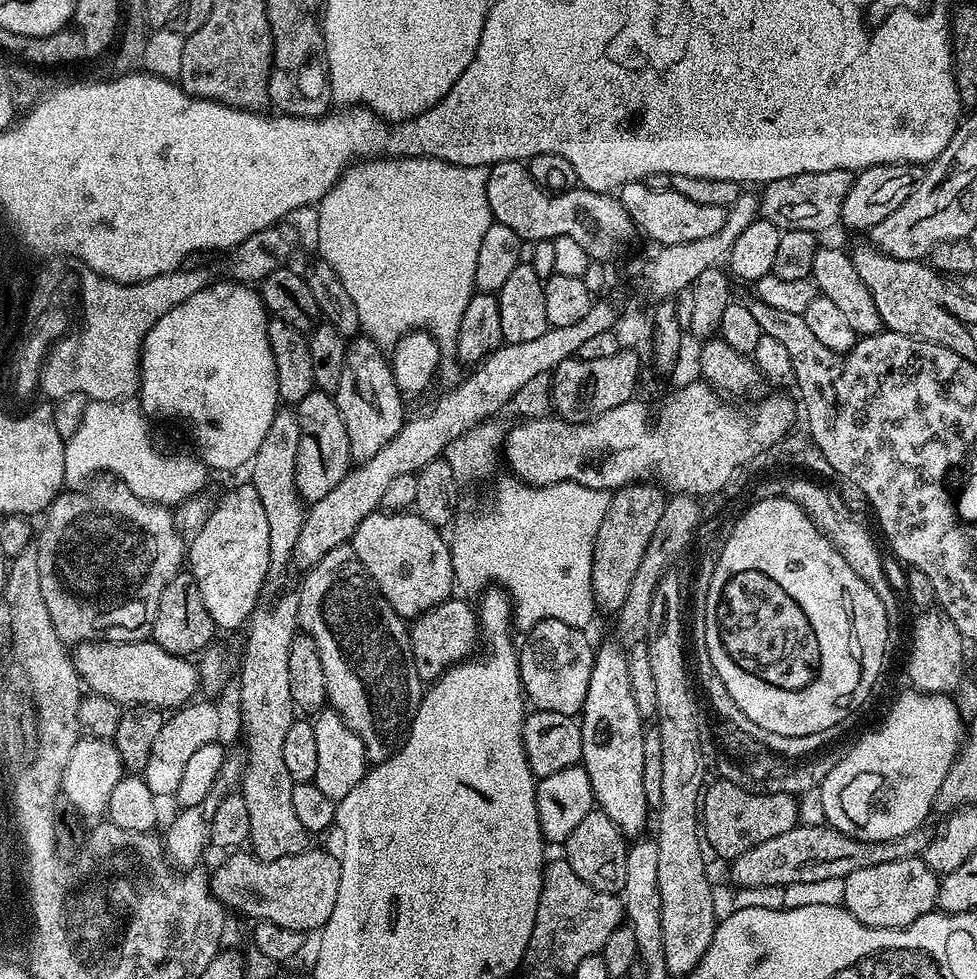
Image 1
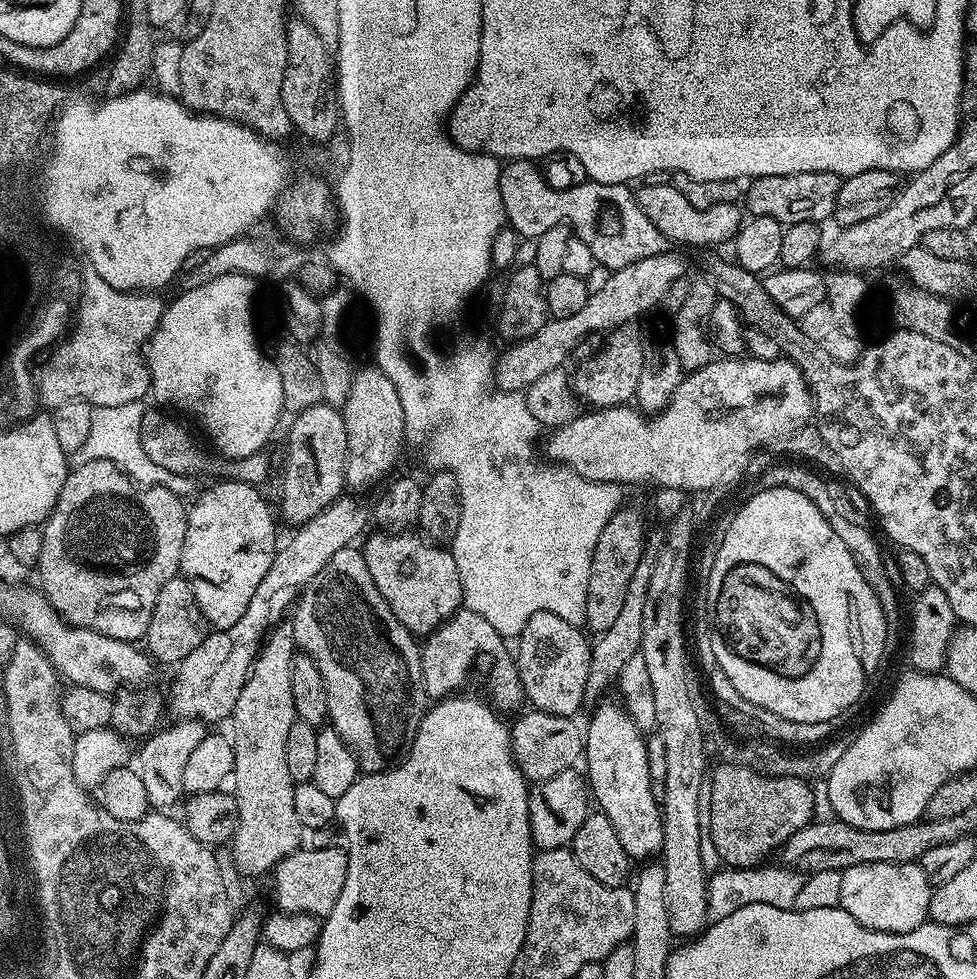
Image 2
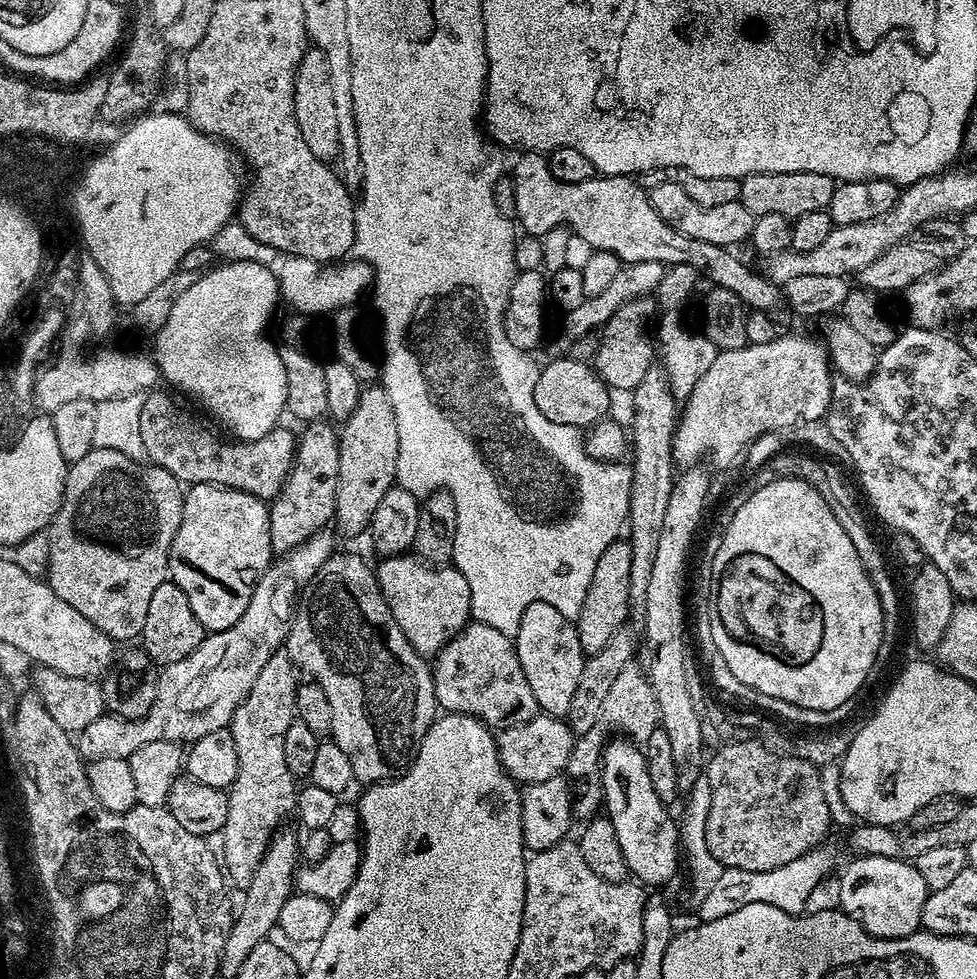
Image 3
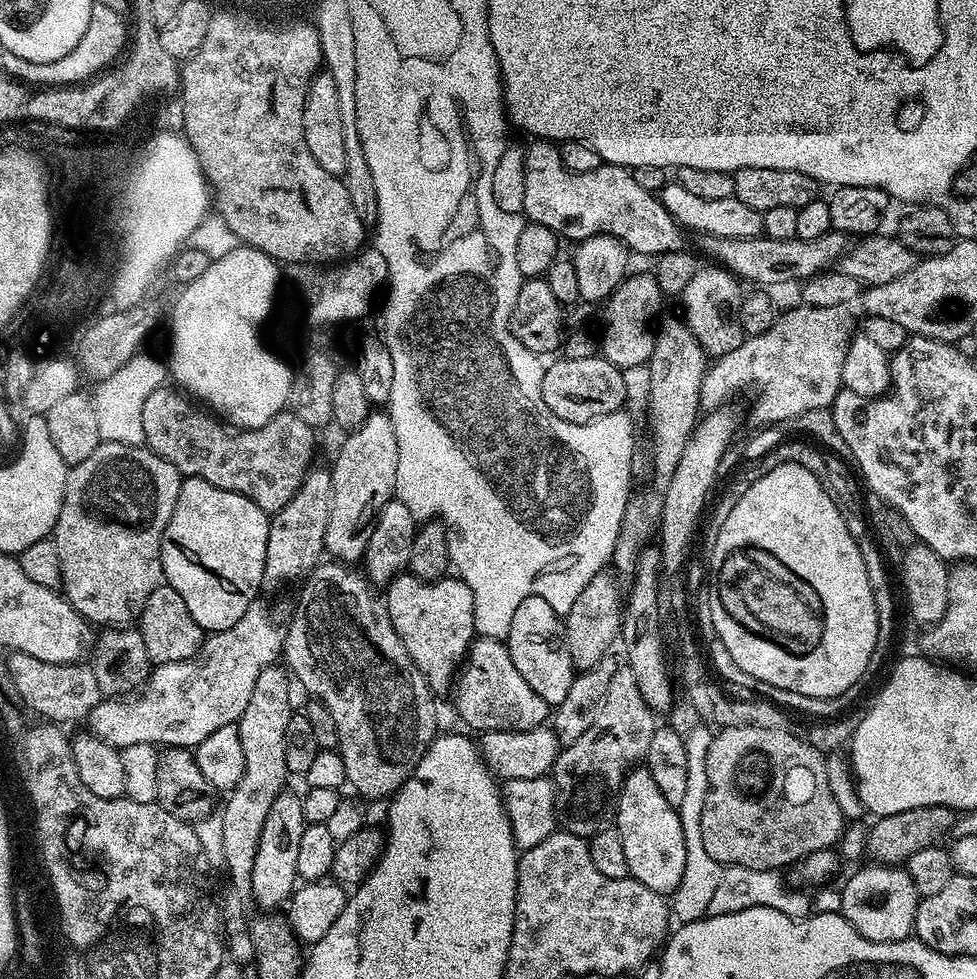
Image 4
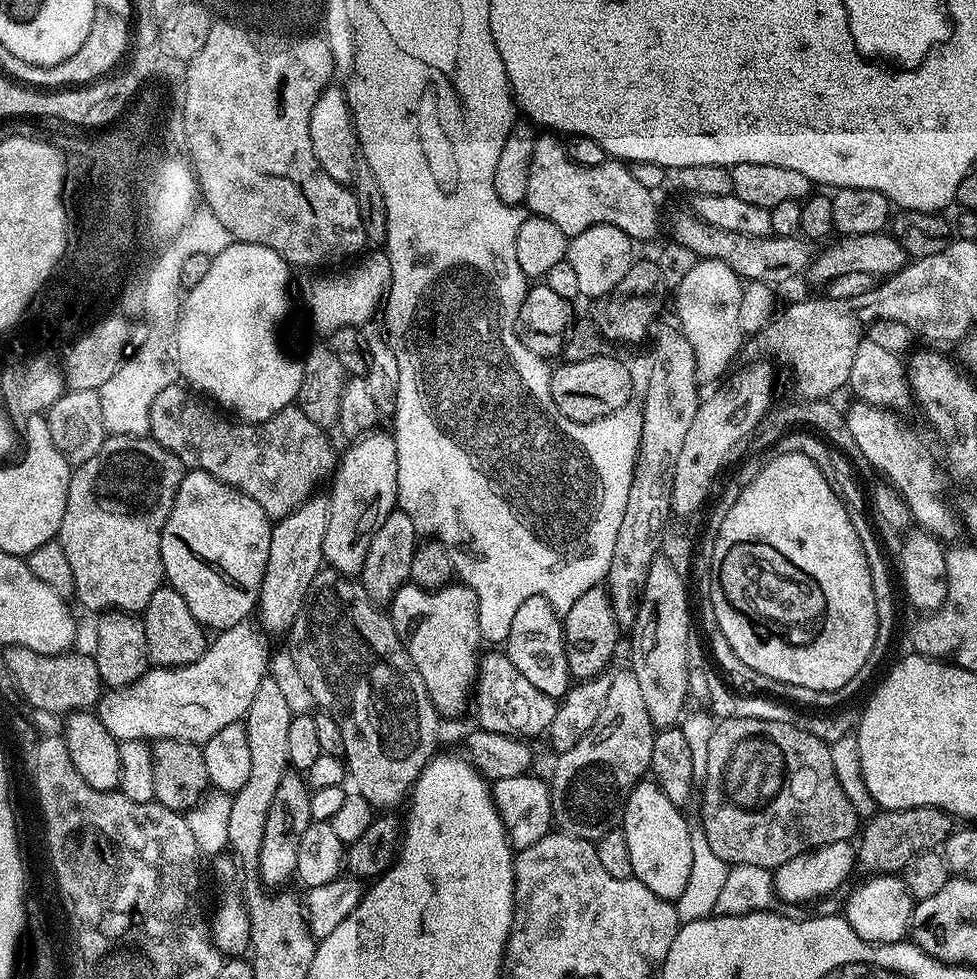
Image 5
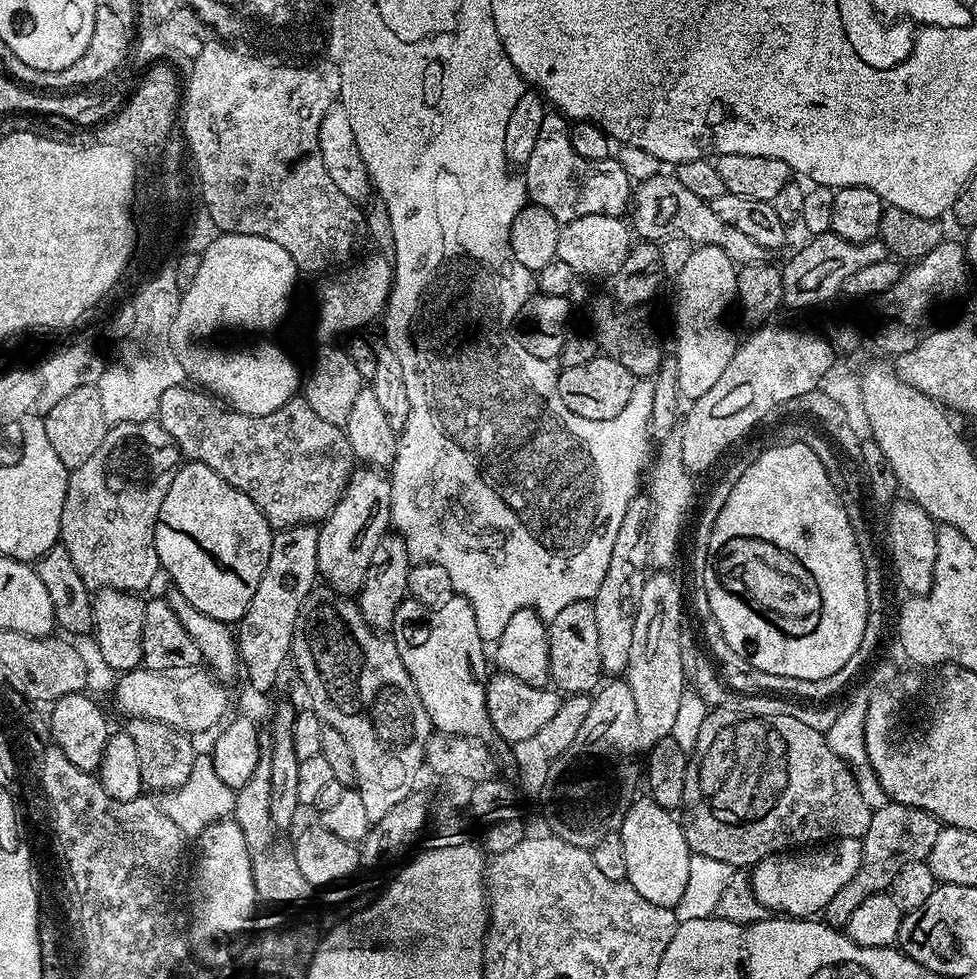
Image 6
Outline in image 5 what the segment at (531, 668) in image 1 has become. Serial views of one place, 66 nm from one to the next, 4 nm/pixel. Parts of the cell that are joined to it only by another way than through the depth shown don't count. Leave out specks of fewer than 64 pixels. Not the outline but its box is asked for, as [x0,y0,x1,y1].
[506,596,570,698]

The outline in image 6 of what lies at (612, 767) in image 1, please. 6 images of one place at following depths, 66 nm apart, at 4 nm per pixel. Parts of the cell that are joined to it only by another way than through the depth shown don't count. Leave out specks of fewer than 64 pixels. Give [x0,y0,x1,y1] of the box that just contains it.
[619,798,694,909]

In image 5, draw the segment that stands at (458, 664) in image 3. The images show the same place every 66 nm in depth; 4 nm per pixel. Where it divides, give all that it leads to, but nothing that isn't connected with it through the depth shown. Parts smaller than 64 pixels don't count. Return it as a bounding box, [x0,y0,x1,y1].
[474,650,557,738]

